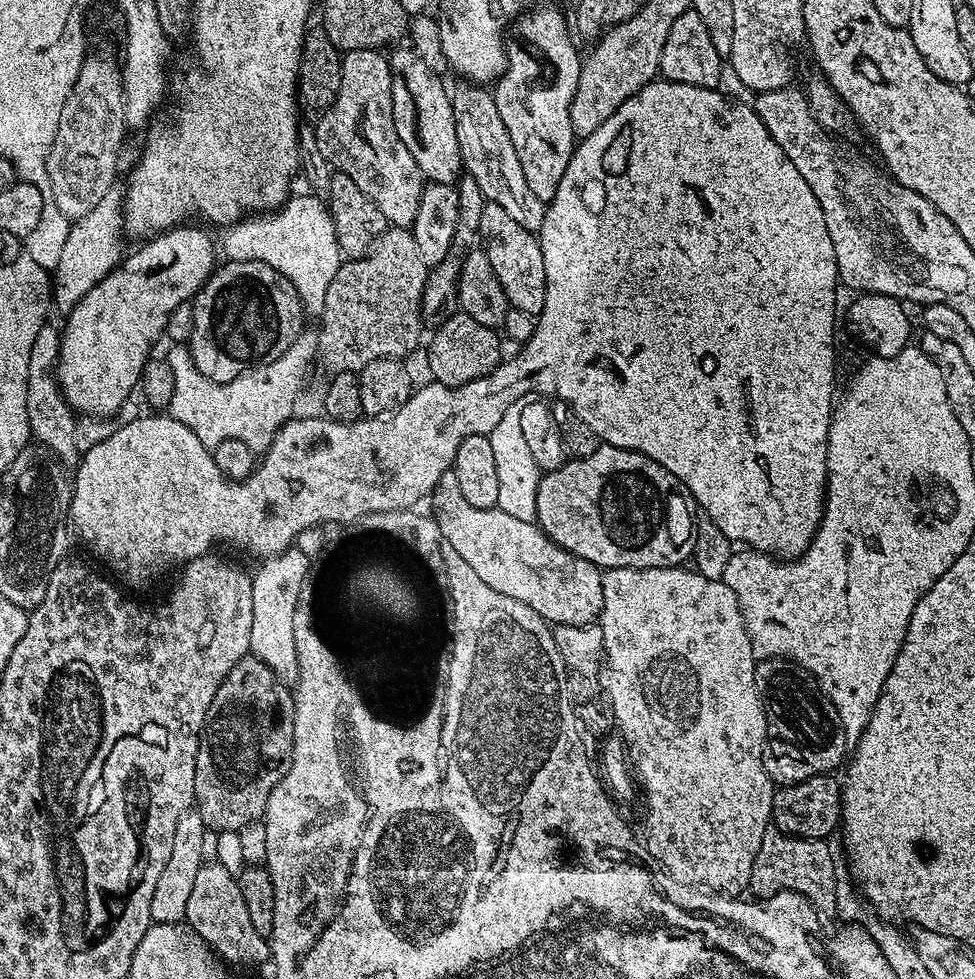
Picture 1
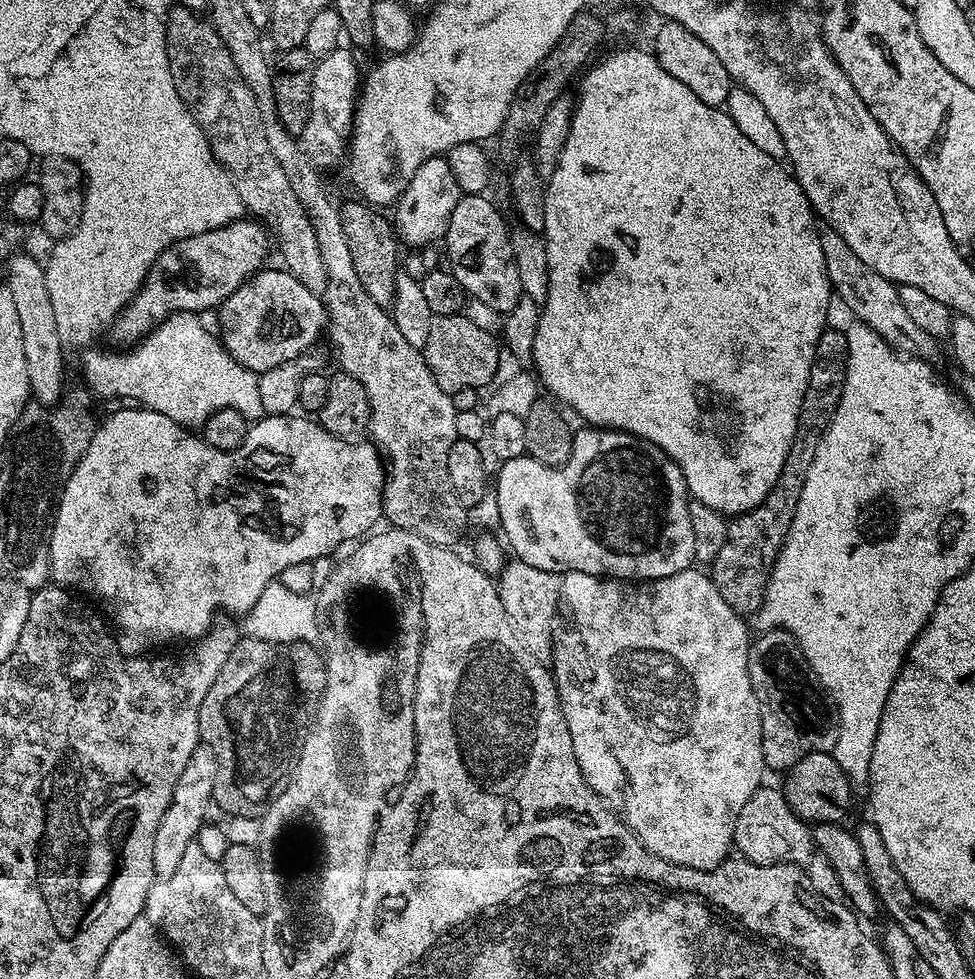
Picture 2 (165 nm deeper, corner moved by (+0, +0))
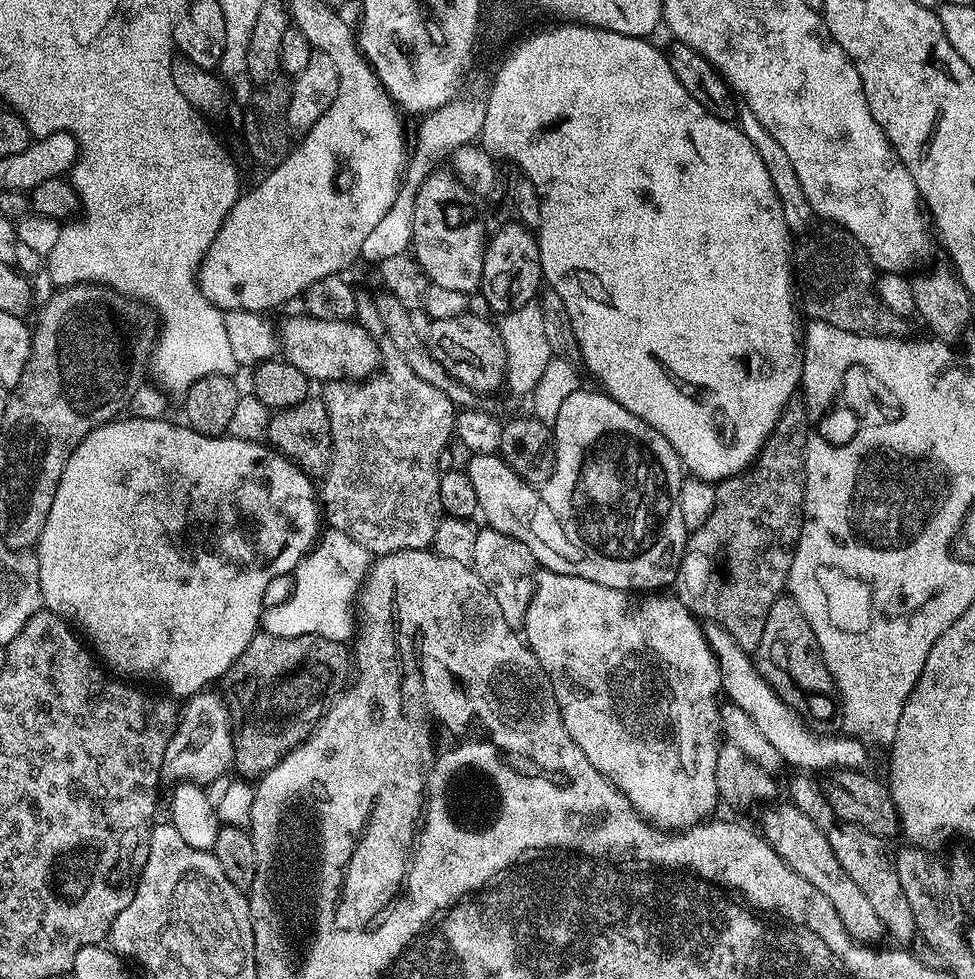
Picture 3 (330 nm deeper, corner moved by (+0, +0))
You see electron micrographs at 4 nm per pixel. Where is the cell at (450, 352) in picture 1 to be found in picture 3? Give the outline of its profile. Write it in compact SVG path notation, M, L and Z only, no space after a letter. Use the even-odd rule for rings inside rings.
M465 314L458 318L442 318L431 321L426 328L426 343L430 354L442 362L442 366L464 388L476 392L492 392L505 383L507 372L506 347L495 323L480 316Z

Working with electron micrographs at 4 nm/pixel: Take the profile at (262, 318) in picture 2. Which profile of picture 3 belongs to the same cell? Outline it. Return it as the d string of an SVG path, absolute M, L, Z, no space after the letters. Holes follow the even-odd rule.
M307 314L292 316L284 325L278 328L278 352L283 359L290 361L302 374L308 376L309 381L327 382L330 380L366 380L377 371L381 363L380 348L377 337L373 336L355 319L351 320L323 320Z

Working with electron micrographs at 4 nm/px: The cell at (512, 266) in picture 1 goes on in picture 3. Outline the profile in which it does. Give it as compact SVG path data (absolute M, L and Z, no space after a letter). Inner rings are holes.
M437 170L425 176L421 182L414 202L411 251L431 283L469 294L480 288L486 247L486 224L477 214L475 216L476 204L477 197L467 192L449 171Z

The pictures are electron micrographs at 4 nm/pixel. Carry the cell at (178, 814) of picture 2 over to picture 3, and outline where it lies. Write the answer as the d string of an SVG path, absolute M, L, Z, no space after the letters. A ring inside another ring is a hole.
M212 690L197 692L196 695L187 697L185 706L178 716L176 732L166 746L166 754L164 761L160 767L160 778L165 785L179 785L181 782L190 784L199 784L208 786L211 780L216 780L223 774L227 768L233 767L232 763L232 725L228 723L228 708L225 706L223 699L219 695L216 696Z

